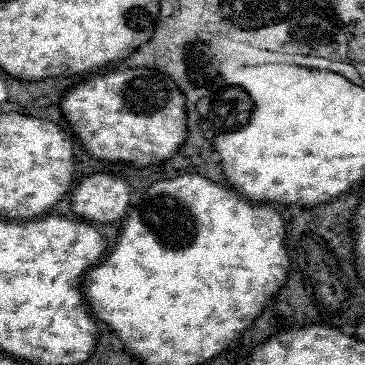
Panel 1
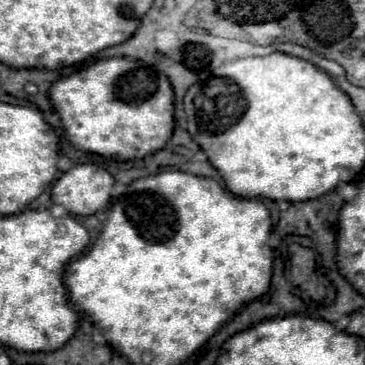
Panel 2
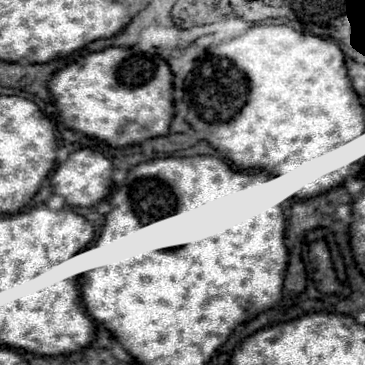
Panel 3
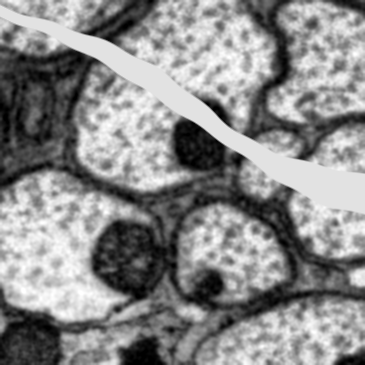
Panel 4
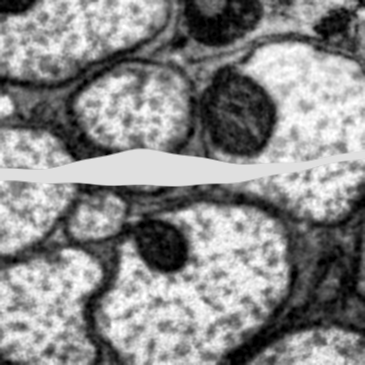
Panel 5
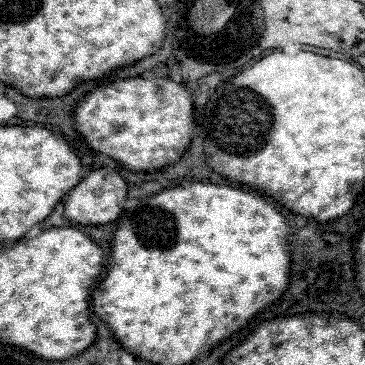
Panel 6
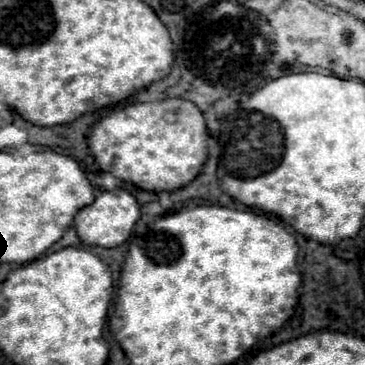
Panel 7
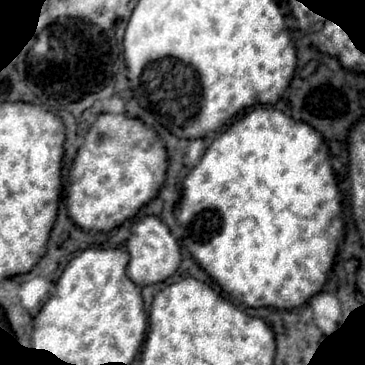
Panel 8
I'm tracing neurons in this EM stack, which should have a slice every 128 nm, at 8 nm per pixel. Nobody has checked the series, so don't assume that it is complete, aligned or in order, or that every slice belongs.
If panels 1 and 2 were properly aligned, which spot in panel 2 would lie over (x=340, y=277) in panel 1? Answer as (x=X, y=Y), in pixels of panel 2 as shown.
(x=323, y=273)

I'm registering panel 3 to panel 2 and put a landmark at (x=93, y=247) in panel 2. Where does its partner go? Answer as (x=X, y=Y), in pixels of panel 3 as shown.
(x=99, y=237)

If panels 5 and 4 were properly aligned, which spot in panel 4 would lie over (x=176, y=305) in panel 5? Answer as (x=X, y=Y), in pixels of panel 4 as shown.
(x=195, y=67)

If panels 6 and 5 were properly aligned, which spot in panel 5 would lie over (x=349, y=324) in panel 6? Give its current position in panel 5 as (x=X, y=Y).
(x=352, y=333)

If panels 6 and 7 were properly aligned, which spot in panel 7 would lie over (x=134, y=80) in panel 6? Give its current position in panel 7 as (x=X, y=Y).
(x=144, y=101)

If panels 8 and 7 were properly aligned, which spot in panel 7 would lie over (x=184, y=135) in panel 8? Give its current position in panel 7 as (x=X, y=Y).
(x=223, y=183)

